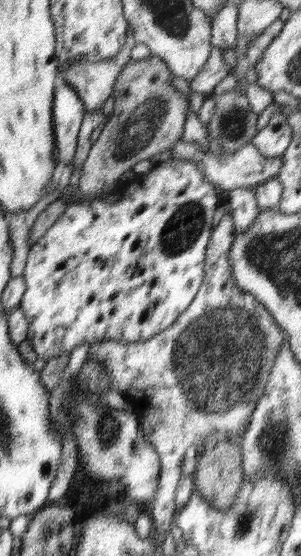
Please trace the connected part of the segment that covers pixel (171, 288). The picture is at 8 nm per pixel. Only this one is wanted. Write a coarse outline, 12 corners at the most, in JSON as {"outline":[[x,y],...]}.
{"outline":[[168,159],[68,205],[20,309],[46,360],[145,341],[204,279],[221,192]]}

